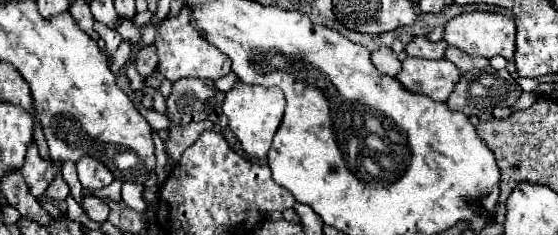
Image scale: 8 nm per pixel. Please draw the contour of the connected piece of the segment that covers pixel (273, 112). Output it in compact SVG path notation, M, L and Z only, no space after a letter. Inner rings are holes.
M237 81L233 89L225 93L225 101L223 101L223 113L229 117L229 129L237 135L245 153L251 157L267 157L273 135L283 119L283 111L285 111L285 97L279 87L267 89L267 87L247 85L243 81Z

